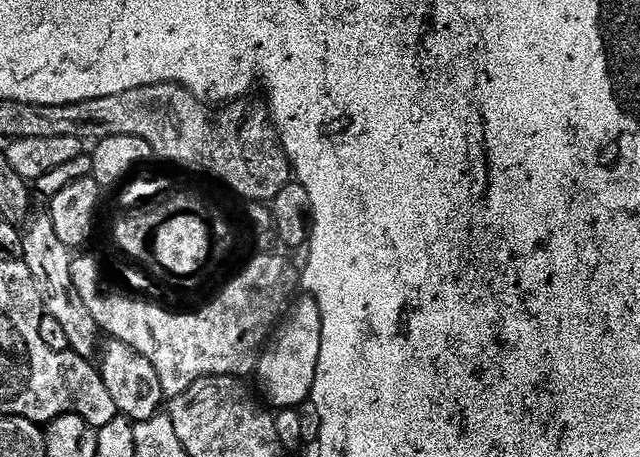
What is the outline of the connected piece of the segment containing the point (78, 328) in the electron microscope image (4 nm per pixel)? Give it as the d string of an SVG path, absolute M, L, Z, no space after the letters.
M48 224L37 226L33 231L26 233L23 242L23 261L31 272L35 280L37 290L41 294L41 305L45 314L55 316L55 321L64 328L69 349L81 358L92 359L99 350L99 331L95 324L95 316L87 312L87 304L83 304L83 299L79 297L79 292L75 292L73 281L71 280L71 264L74 255L70 247L55 236L55 228Z

